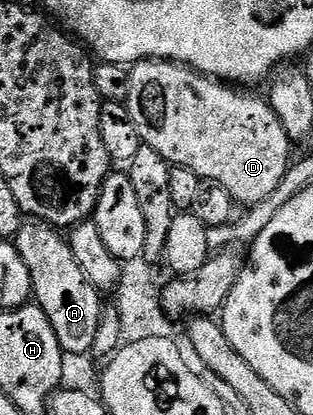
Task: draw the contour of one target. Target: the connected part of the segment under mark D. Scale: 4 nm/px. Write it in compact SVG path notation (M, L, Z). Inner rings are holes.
M137 61L131 66L128 78L130 91L126 104L130 119L134 119L134 127L138 127L140 140L153 148L170 166L181 165L194 171L201 182L211 183L215 188L227 191L240 207L262 203L274 192L274 187L282 183L282 175L286 175L290 164L290 142L286 131L282 131L282 123L276 110L265 98L263 101L250 94L253 92L247 88L233 87L206 77L186 65L176 64L175 61Z

